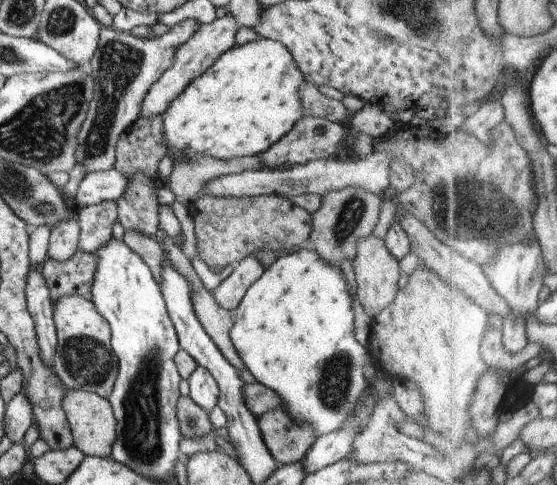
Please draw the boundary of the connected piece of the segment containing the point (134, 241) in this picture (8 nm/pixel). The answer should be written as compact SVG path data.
M131 228L124 229L122 240L147 264L159 285L163 253L157 241Z

